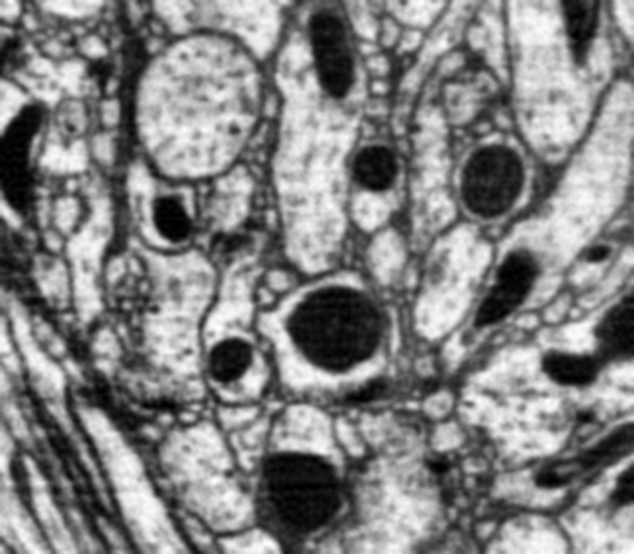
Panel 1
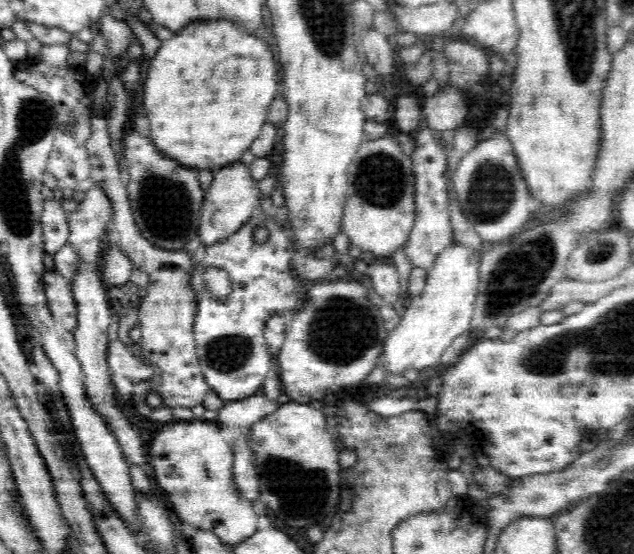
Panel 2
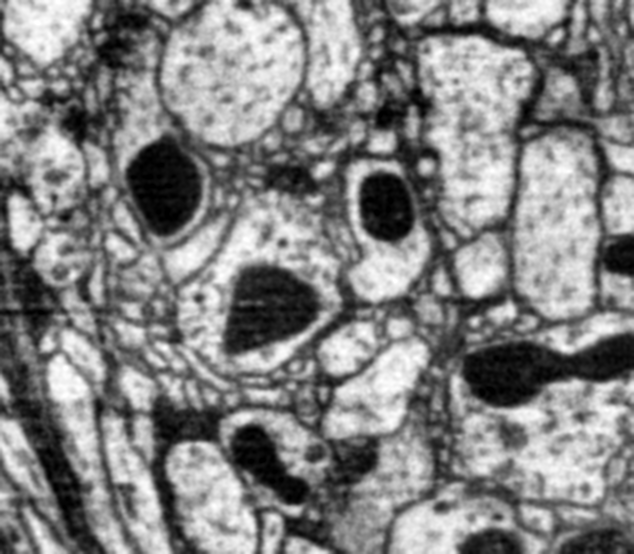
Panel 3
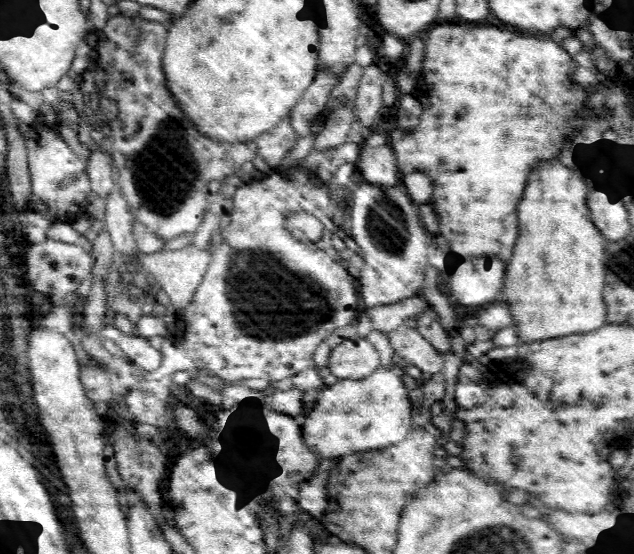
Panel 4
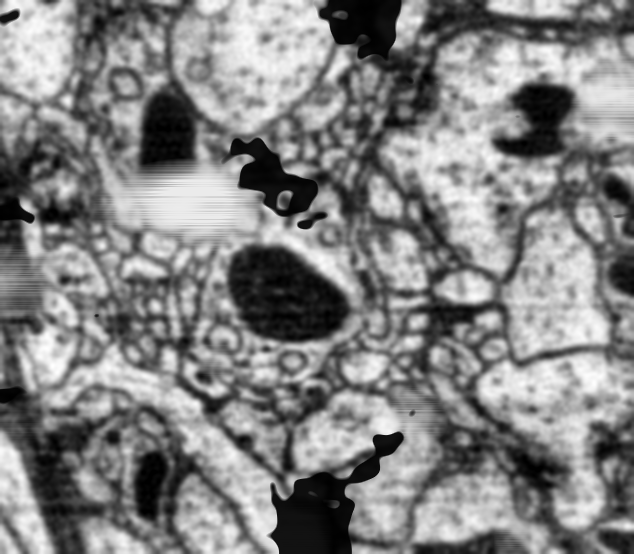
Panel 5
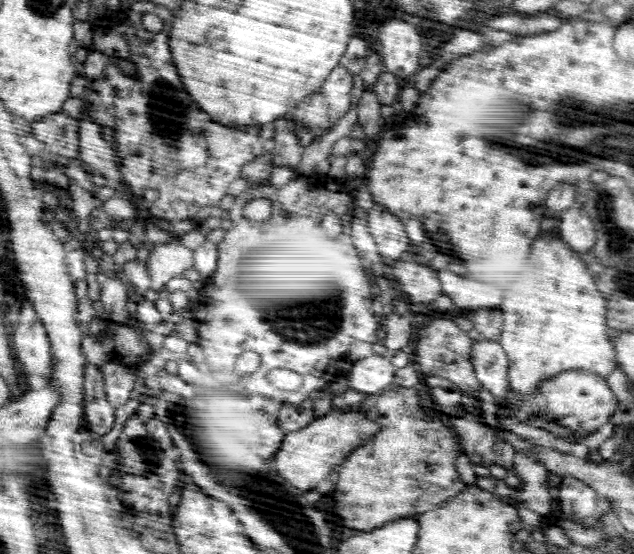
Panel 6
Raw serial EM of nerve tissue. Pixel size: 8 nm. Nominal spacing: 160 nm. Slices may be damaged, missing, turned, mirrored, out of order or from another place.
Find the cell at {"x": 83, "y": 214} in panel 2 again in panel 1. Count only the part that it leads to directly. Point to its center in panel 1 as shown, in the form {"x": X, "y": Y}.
{"x": 65, "y": 211}

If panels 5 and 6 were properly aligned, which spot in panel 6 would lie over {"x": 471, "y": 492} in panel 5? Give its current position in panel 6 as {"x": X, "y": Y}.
{"x": 471, "y": 492}

